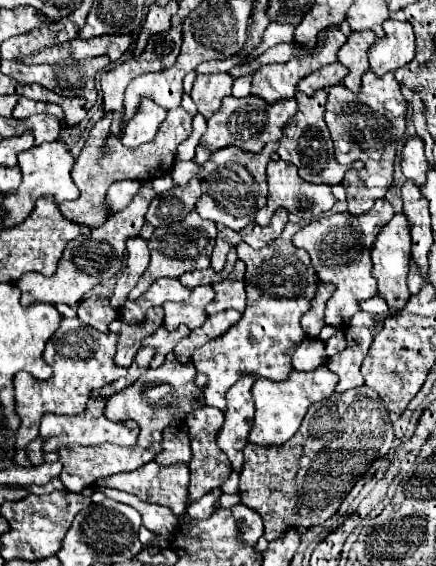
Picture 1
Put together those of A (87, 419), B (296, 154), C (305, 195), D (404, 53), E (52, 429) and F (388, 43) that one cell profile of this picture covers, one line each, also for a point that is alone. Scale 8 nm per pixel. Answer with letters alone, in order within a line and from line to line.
A E
B
C
D F

